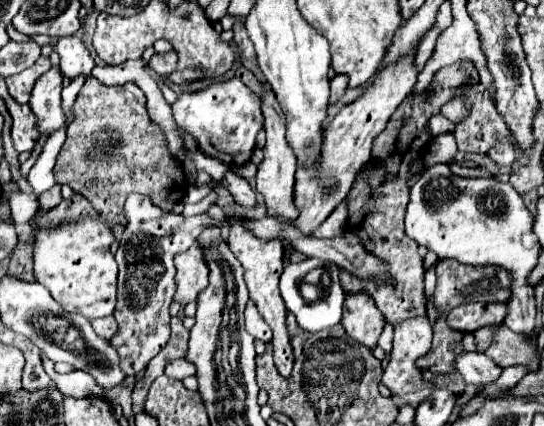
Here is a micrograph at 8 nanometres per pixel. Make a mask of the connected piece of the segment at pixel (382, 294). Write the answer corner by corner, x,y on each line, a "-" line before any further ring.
458,61
450,67
442,67
440,71
434,73
432,83
428,85
428,89
434,95
426,95
420,93
416,97
406,97
402,101
402,105
394,111
388,127
380,133
380,137
374,141
372,147
372,157
370,163
384,163
386,167
386,177
384,183
376,189
368,187
366,181
356,179
352,193
348,193
350,203
348,203
348,229
352,229
364,243
366,251
374,253
376,257
382,257
388,261
390,265
390,273
392,279
396,283
396,287
390,285
376,285
376,283
366,283
360,281
356,277
352,277
350,273
340,273
340,281
344,291
348,293
360,293
366,291
374,301
376,307
384,313
388,323
398,323
402,319
410,319
410,317
418,317
418,315
426,315
426,295
424,295
424,263
422,257
418,255
418,243
414,239
410,239
404,231
404,213
406,213
406,205
408,205
408,179
410,179
410,163
412,159
418,159
422,155
422,151
428,147
428,119
432,115
436,115
440,111
440,105
446,103
448,99
452,99
458,89
466,83
478,81
478,73
472,65
472,61

